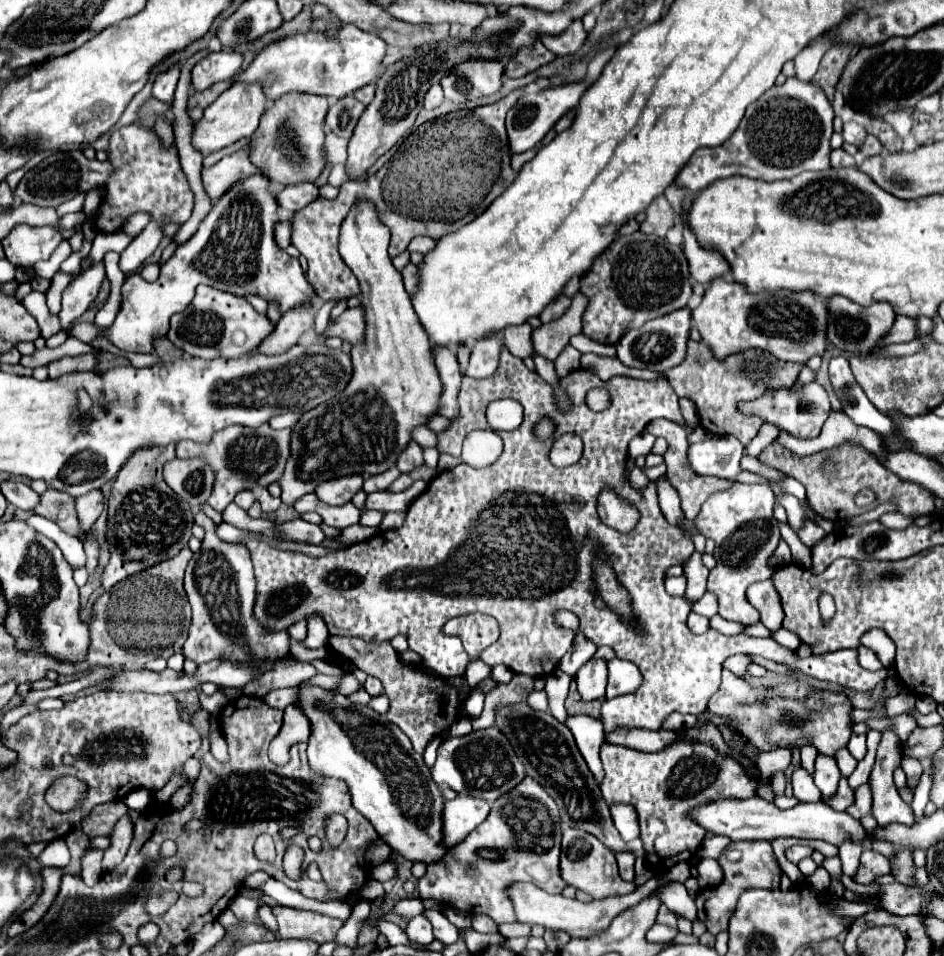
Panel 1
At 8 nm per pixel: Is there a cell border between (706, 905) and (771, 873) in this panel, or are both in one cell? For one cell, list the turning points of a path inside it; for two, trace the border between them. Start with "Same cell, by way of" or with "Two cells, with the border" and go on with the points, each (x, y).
Same cell, by way of (712, 904), (735, 890)

